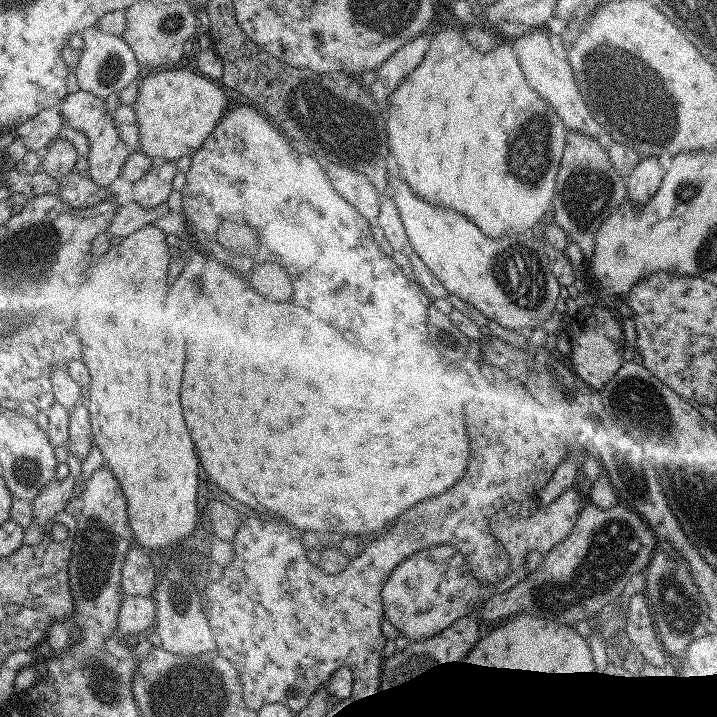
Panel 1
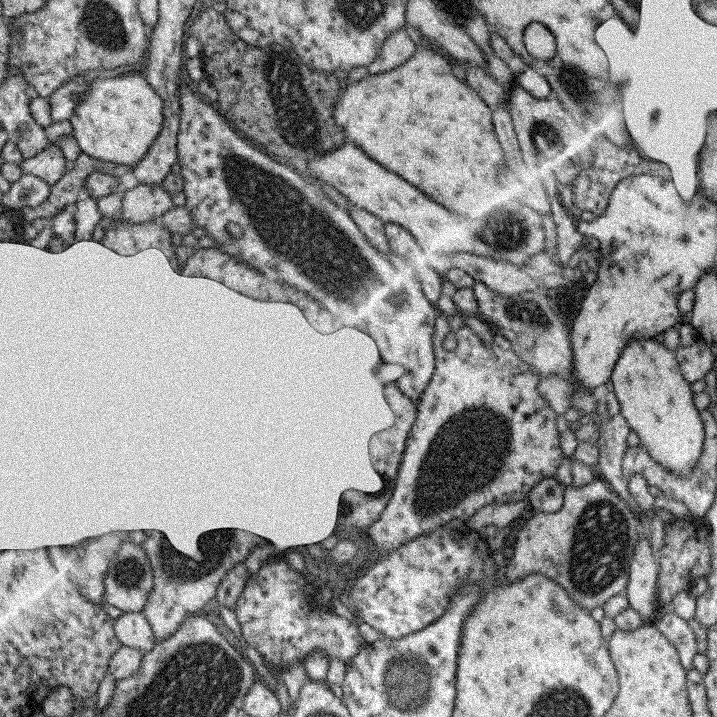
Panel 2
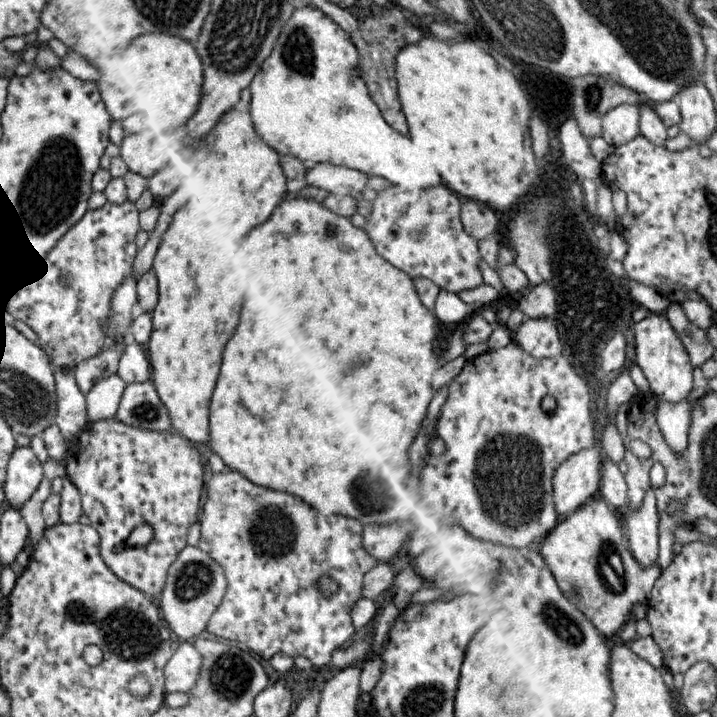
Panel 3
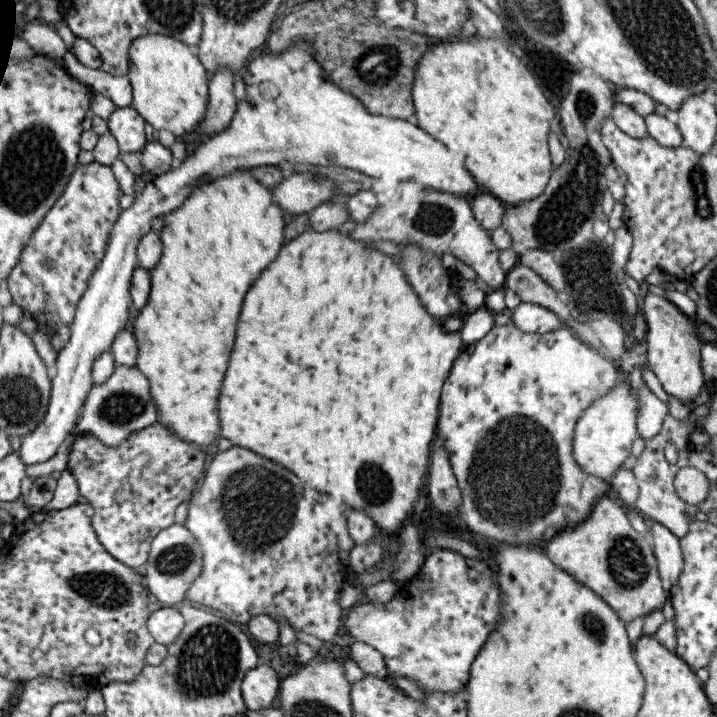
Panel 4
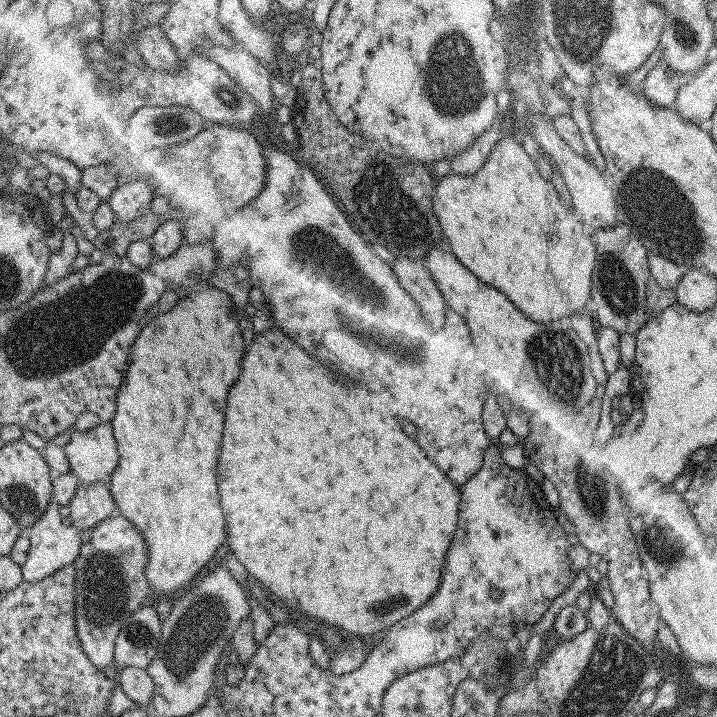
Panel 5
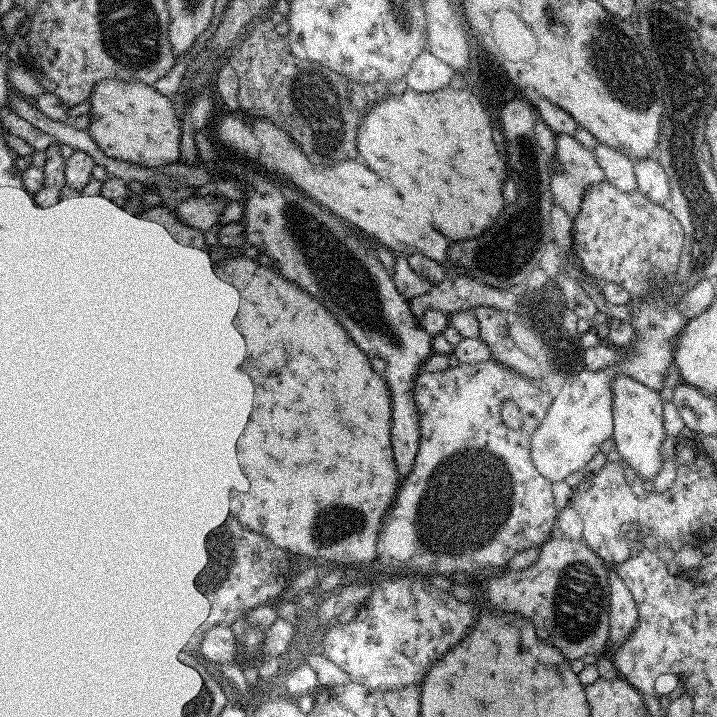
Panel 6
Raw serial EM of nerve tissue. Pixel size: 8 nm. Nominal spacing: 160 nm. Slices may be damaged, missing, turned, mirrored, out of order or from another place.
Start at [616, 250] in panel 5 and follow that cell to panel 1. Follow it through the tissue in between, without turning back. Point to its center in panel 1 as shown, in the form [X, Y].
[583, 194]

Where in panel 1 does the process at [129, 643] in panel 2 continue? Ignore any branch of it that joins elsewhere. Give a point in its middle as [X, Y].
[136, 614]

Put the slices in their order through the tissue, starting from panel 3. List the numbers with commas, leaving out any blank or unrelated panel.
3, 4, 6, 2, 5, 1

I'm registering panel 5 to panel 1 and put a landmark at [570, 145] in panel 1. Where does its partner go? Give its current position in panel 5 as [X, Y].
[617, 266]

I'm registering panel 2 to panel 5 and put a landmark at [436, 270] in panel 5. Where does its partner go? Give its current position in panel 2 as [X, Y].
[359, 184]

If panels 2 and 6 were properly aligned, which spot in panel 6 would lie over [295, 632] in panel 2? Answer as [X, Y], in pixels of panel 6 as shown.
[269, 669]

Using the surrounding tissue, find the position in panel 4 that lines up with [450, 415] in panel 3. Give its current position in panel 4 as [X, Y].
[448, 399]

